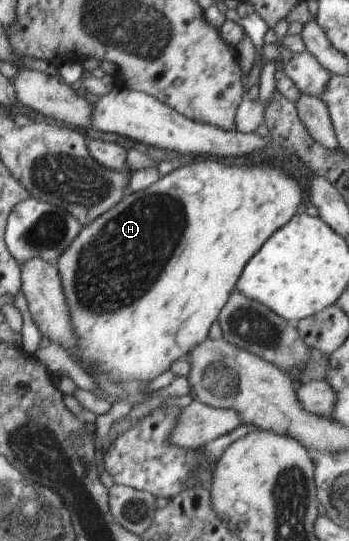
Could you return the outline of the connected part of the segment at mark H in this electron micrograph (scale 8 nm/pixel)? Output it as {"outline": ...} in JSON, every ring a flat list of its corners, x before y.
{"outline":[[216,157,203,159,195,158,189,165,184,165,169,175,161,177,150,188,134,193,128,193,117,205,114,205,108,212,102,213,95,221,82,228,72,246,57,260,57,265,63,278,65,296,68,298,70,316,73,319,73,326,80,335,80,349,69,351,70,357,78,363,88,374,88,371,95,369,100,375,109,375,114,383,127,381,149,383,160,374,168,372,176,360,187,359,192,349,202,344,208,338,208,332,212,324,220,321,222,309,229,301,232,290,237,288,239,278,244,274,246,266,256,256,256,253,274,236,276,230,286,226,298,212,298,202,302,196,302,189,298,182,288,176,286,172,280,172,278,168,236,168,228,166,233,160,222,160]]}

